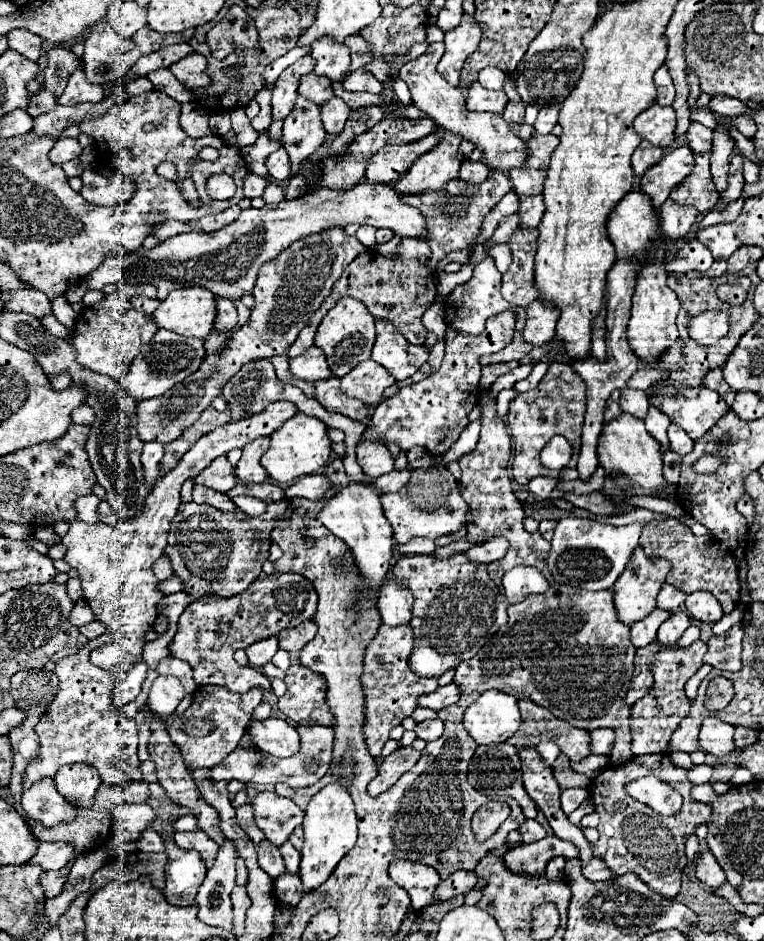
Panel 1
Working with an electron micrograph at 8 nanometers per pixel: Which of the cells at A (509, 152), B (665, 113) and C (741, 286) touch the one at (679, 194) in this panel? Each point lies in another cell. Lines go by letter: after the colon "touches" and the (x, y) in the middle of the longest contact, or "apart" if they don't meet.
A: apart
B: apart
C: apart

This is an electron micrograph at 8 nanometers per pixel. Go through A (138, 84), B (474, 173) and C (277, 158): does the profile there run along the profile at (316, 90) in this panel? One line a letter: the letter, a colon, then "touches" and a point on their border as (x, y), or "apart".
A: apart
B: apart
C: apart

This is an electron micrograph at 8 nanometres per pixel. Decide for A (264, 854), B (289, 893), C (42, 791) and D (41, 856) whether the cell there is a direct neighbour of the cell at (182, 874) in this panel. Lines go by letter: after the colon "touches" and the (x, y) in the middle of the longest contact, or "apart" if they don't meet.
A: apart
B: apart
C: apart
D: apart

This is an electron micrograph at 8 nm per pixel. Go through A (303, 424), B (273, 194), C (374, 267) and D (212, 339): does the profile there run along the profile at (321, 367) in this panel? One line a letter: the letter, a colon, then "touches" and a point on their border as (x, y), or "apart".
A: apart
B: apart
C: touches (301, 352)
D: apart

